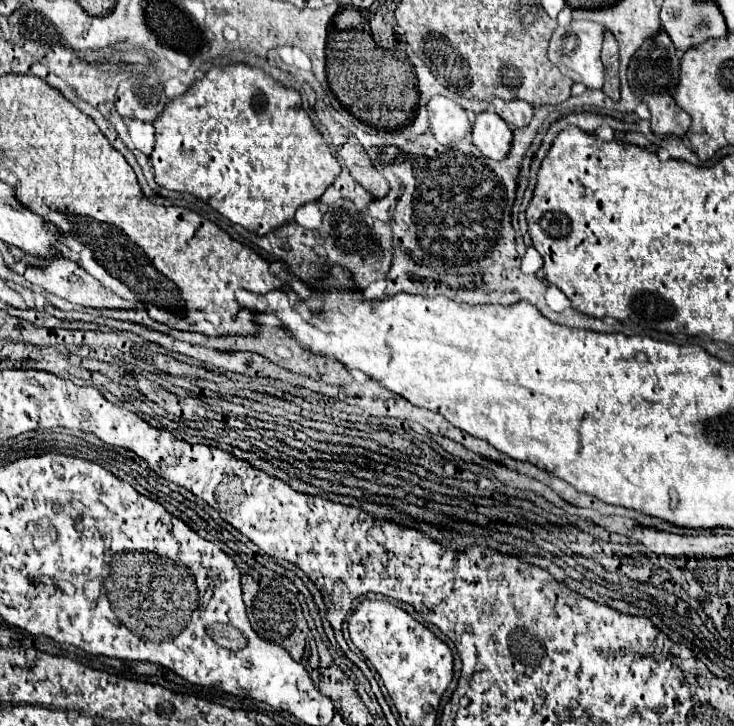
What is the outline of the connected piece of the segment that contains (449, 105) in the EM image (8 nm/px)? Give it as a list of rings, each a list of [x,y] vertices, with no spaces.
[[[433,97],[427,105],[429,123],[435,139],[441,145],[451,145],[471,133],[471,121],[465,109],[447,97]]]

